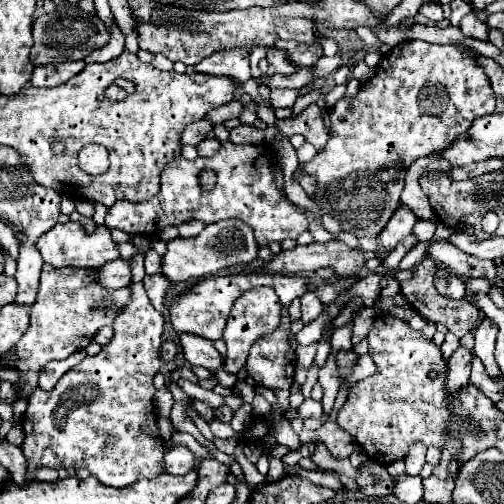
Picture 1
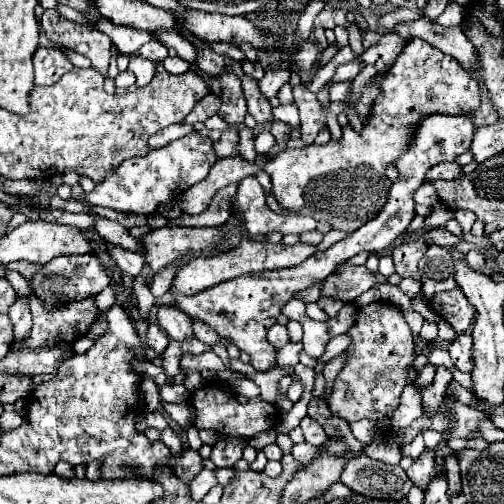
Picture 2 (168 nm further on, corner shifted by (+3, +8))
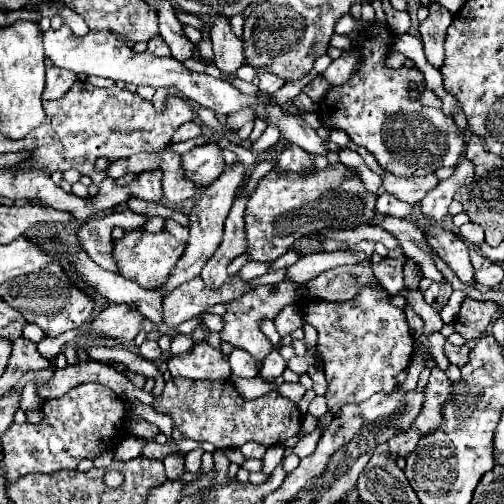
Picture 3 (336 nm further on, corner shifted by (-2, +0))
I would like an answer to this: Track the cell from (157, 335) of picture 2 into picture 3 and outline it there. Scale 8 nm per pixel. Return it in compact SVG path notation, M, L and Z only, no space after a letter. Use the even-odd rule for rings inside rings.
M146 340L146 342L142 342L140 344L140 356L142 358L146 358L146 360L160 360L162 358L162 350L160 350L160 346L158 346L158 342L154 342L154 340Z

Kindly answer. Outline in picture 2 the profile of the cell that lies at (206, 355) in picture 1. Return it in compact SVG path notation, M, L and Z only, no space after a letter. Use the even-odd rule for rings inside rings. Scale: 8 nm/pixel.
M157 304L157 320L161 330L171 338L171 340L187 340L193 338L191 330L191 318L185 316L175 304Z

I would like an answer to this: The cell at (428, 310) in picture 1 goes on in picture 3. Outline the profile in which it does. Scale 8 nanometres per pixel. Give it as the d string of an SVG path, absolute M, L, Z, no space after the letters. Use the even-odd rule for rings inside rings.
M466 298L462 302L460 314L456 316L454 326L464 336L464 340L470 342L470 340L480 338L496 316L498 316L496 302L482 302L482 300Z

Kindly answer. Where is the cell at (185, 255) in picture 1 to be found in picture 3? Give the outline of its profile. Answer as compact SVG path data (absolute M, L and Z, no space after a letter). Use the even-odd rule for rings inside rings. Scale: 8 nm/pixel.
M126 232L122 240L114 244L114 258L118 260L118 268L122 268L122 276L138 282L142 288L162 286L174 264L184 250L184 244L178 242L172 234L146 234L146 232Z

